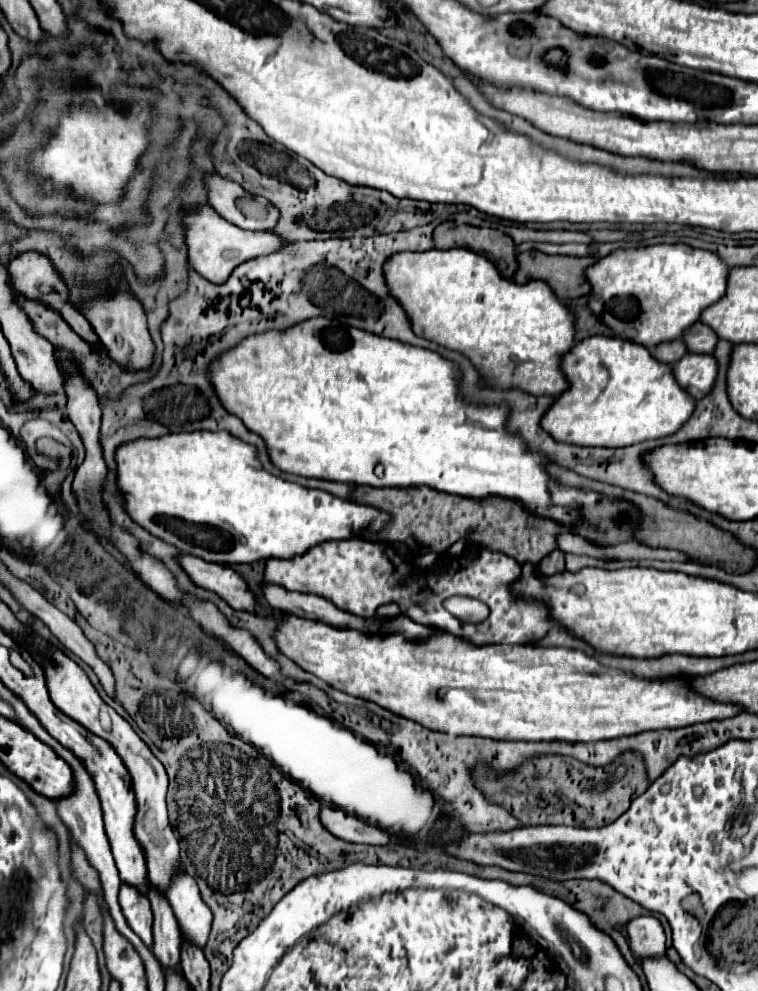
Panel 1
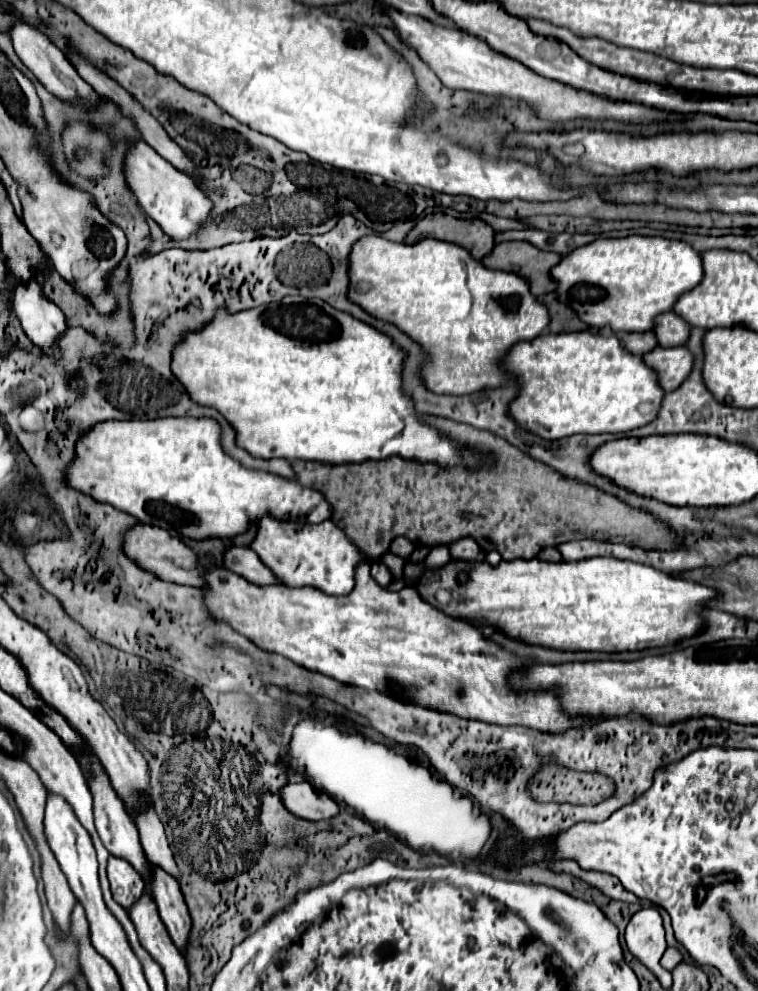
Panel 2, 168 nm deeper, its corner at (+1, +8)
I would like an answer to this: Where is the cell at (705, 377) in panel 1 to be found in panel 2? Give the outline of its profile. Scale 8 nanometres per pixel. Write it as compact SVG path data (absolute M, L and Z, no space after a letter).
M657 347L653 349L653 353L645 353L643 361L649 367L657 369L657 379L661 381L661 387L665 391L673 391L689 375L693 355L685 347L669 347L669 349Z

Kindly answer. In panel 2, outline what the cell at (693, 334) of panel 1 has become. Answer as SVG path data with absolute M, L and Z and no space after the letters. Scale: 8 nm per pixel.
M661 313L661 317L657 317L657 321L653 323L651 329L657 337L657 343L661 347L677 347L677 345L685 345L687 337L689 337L689 325L685 321L681 321L681 317L677 317L675 313Z

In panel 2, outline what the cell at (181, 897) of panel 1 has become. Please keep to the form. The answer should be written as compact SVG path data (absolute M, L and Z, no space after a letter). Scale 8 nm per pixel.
M149 809L149 813L141 813L141 817L133 817L133 821L139 829L139 841L141 841L141 847L147 855L147 859L153 865L171 873L175 879L179 879L179 869L175 865L163 825L161 825L155 809Z

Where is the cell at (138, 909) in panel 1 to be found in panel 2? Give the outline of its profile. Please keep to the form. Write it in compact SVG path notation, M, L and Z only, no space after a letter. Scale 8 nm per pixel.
M109 857L107 861L107 877L111 883L113 899L129 909L145 891L145 879L133 869L133 865L121 857Z

